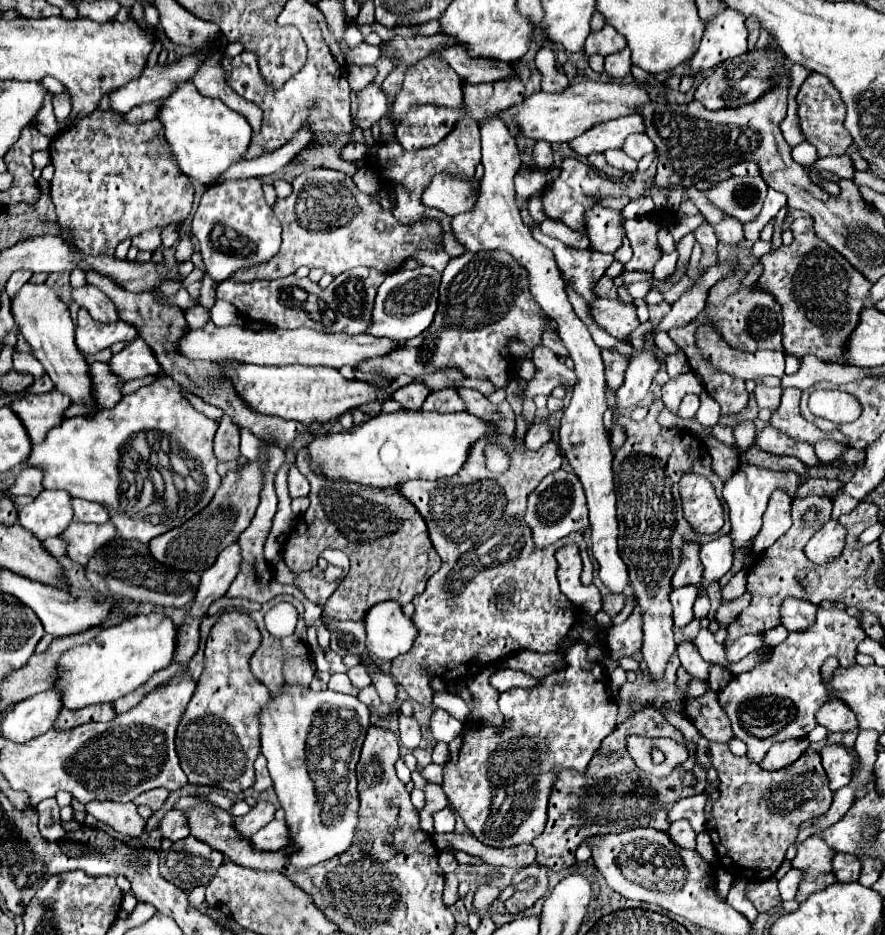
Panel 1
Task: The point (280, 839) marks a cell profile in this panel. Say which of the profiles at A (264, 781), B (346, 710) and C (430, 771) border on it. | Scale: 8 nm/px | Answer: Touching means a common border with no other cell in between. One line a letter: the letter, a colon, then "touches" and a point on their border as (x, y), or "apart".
A: apart
B: touches (289, 831)
C: apart

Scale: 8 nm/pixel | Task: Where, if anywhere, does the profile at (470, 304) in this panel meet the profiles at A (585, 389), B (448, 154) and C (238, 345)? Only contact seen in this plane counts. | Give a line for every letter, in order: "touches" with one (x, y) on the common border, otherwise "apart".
A: touches (528, 280)
B: touches (459, 255)
C: touches (375, 356)

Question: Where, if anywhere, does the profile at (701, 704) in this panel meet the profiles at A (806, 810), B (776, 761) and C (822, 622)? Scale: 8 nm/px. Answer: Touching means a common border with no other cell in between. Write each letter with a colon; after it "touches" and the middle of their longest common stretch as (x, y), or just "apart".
A: touches (700, 733)
B: apart
C: touches (726, 714)

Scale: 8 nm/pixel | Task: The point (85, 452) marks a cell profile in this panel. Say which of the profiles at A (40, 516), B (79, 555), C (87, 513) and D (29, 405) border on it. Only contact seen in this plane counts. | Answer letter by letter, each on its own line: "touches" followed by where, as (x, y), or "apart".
A: touches (61, 491)
B: touches (113, 526)
C: touches (95, 502)
D: touches (47, 432)

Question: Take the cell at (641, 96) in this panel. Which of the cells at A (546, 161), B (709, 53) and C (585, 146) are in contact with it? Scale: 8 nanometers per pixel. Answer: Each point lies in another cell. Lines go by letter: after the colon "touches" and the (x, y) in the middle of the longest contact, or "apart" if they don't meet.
A: touches (543, 140)
B: apart
C: touches (601, 122)

